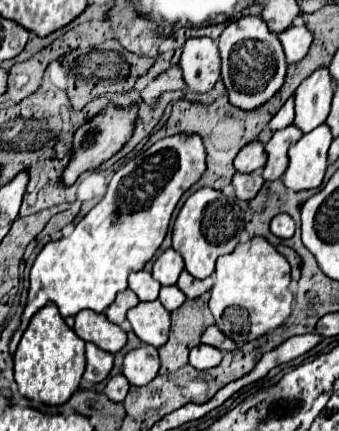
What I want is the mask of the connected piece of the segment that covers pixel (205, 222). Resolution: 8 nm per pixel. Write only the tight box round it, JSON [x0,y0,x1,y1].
[171,187,243,279]

